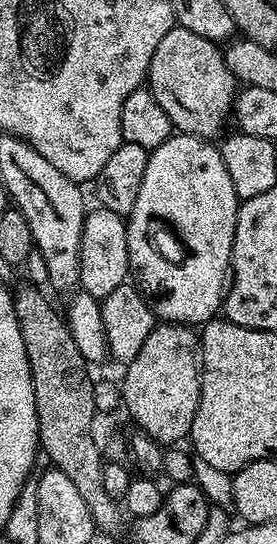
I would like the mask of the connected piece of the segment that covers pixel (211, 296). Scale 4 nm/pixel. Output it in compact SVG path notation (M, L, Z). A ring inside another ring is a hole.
M173 133L172 137L166 140L166 144L162 144L157 150L149 153L148 163L146 164L146 176L142 176L142 188L138 188L138 200L134 200L134 208L126 215L130 278L136 289L147 300L153 315L161 323L203 324L213 321L222 310L222 303L226 293L226 279L229 277L232 264L232 245L234 244L238 199L234 192L234 184L230 184L230 175L226 172L226 164L222 164L220 151L215 145L212 145L211 141L196 138L193 134Z

